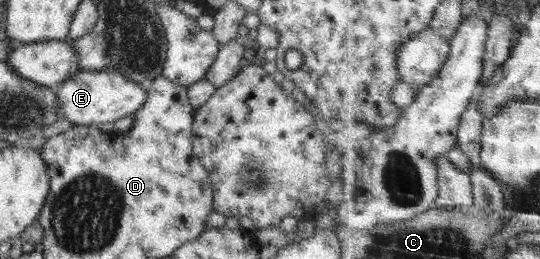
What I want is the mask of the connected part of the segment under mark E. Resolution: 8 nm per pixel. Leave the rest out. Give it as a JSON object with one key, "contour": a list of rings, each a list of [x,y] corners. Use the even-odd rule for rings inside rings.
{"contour":[[[79,70],[56,90],[58,111],[75,125],[95,126],[99,122],[114,122],[142,108],[146,89],[116,71]]]}

